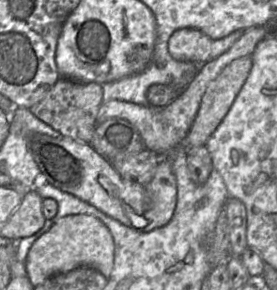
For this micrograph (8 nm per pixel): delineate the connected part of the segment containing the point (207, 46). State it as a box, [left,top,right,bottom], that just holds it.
[168,28,244,65]

